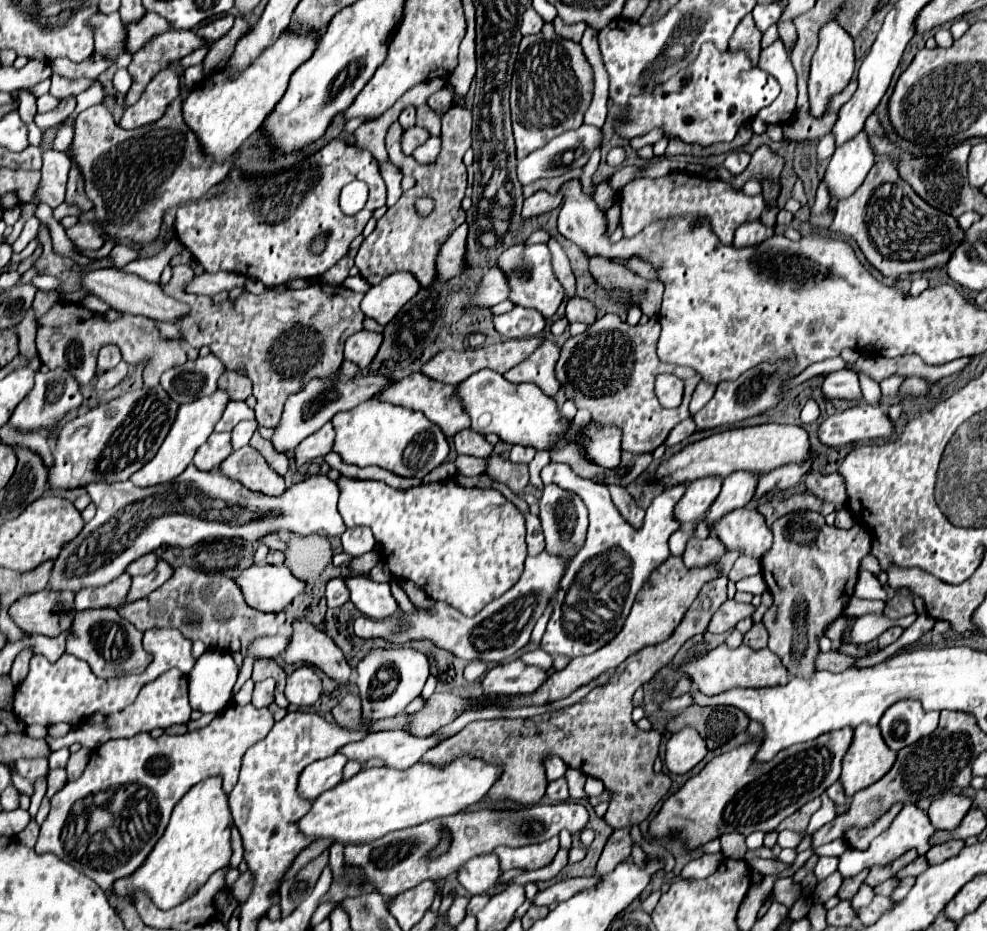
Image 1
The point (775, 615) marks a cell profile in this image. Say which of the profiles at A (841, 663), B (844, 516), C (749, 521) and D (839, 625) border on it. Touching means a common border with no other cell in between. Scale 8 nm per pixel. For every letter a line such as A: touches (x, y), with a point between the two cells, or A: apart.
A: touches (814, 661)
B: touches (843, 528)
C: touches (771, 543)
D: touches (831, 622)

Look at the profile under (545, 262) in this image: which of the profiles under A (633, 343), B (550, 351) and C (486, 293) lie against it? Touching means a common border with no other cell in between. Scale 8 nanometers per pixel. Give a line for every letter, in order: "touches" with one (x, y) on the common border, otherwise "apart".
A: apart
B: apart
C: touches (505, 279)

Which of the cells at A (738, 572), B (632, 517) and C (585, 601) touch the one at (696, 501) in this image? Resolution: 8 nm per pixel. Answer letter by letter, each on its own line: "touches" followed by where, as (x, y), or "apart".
A: apart
B: apart
C: touches (677, 503)

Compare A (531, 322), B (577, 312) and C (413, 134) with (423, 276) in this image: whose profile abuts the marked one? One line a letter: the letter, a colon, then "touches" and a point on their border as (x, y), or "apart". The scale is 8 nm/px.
A: apart
B: apart
C: touches (400, 146)

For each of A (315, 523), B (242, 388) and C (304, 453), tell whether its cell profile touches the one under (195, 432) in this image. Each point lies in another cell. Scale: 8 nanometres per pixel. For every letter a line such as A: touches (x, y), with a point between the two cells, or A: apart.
A: touches (160, 482)
B: touches (226, 391)
C: apart

